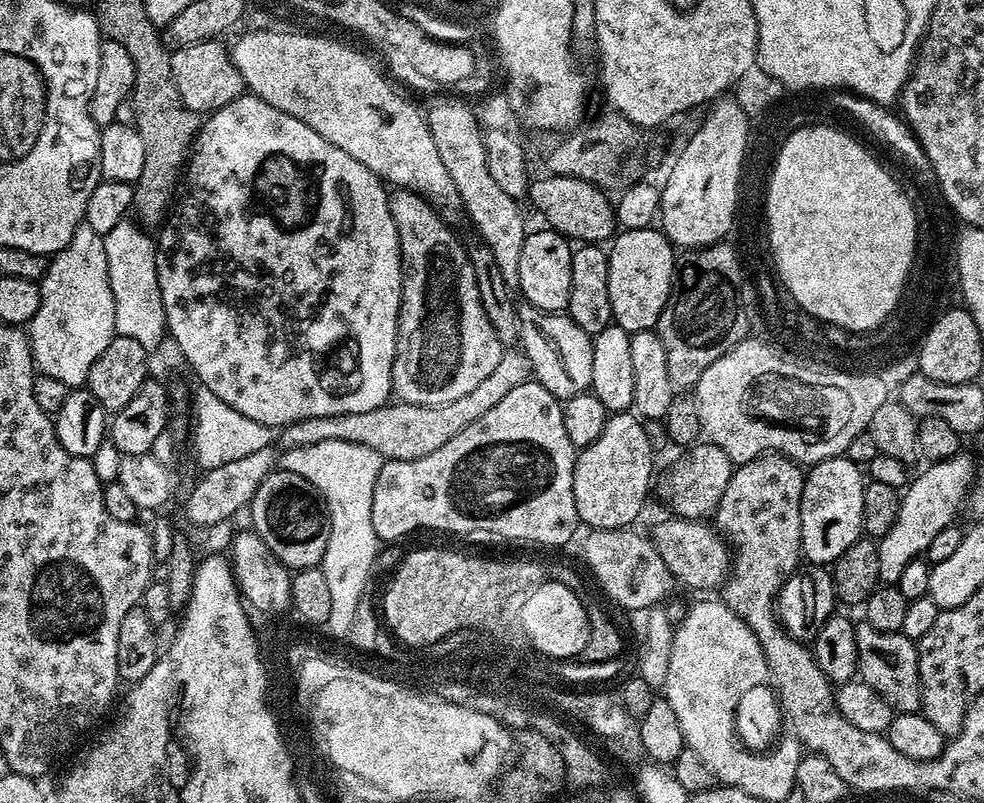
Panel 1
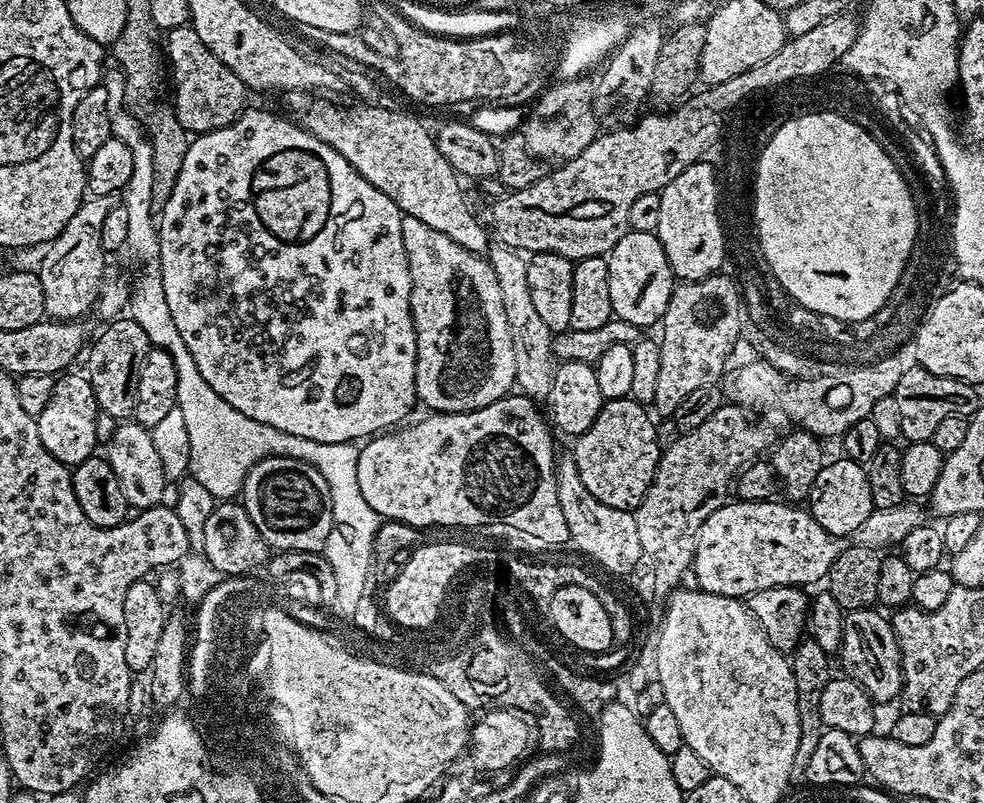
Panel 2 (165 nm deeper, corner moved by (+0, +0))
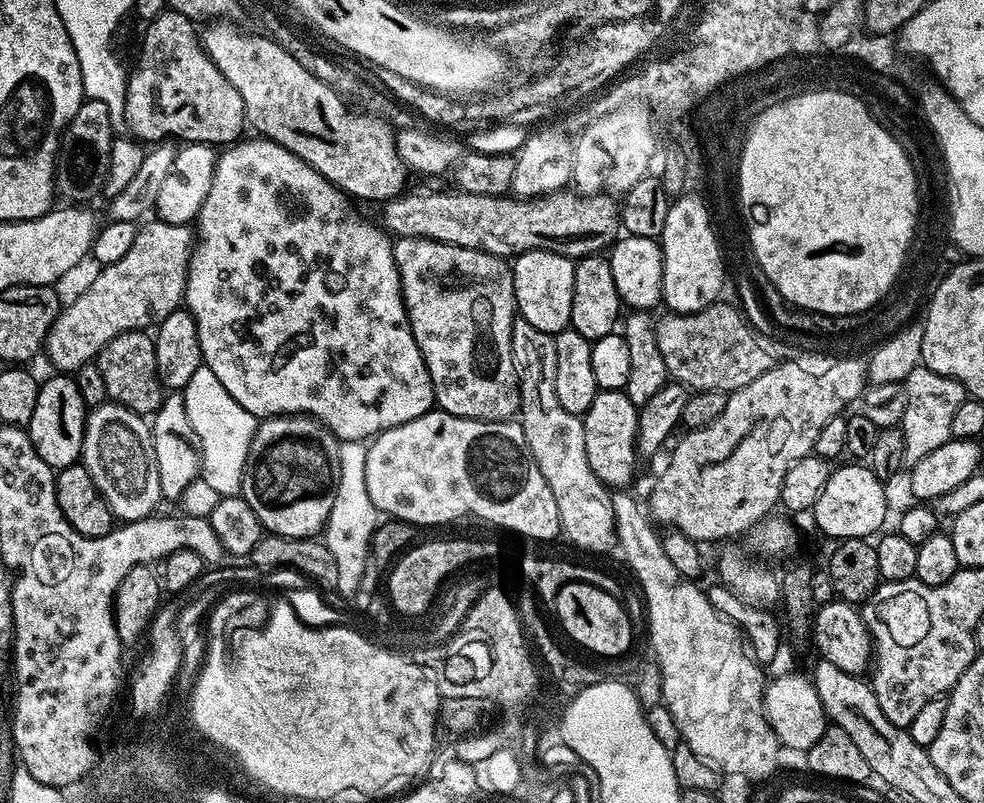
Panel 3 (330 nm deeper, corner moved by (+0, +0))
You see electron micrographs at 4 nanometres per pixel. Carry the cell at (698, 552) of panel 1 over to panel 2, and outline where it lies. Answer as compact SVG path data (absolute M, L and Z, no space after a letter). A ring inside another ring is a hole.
M776 498L766 500L741 500L737 499L736 504L726 502L696 532L696 547L692 549L691 575L696 575L695 587L701 592L718 594L719 596L734 596L737 598L747 598L752 592L758 590L770 590L778 586L790 586L799 588L816 584L827 577L830 566L834 566L834 558L842 554L851 546L866 546L877 550L892 550L910 534L910 530L918 530L926 522L924 512L919 508L919 503L905 502L898 506L889 508L873 508L870 518L858 526L850 537L832 536L812 517L811 512L803 507L797 506L792 502L783 502L779 504Z

